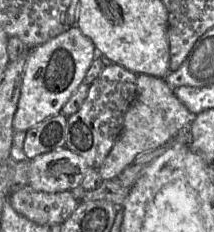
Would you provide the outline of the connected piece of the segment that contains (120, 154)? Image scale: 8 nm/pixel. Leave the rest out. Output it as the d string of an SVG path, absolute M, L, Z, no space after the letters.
M139 74L136 83L136 99L125 114L120 135L97 169L103 180L115 179L139 155L171 142L179 133L188 129L196 116L179 101L165 79Z

